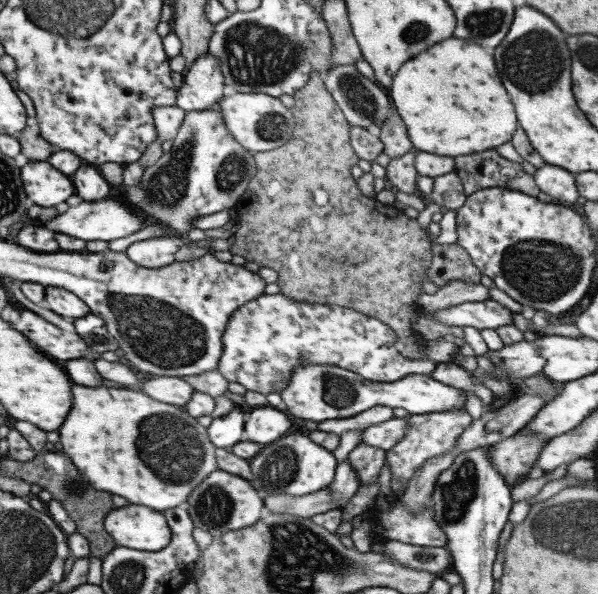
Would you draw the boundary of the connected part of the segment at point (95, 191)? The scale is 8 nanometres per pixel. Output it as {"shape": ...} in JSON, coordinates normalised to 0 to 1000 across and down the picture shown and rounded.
{"shape":[[[137,273],[120,291],[120,310],[127,327],[140,340],[161,340],[177,333],[189,323],[189,315],[172,301],[162,279],[154,279]]]}

